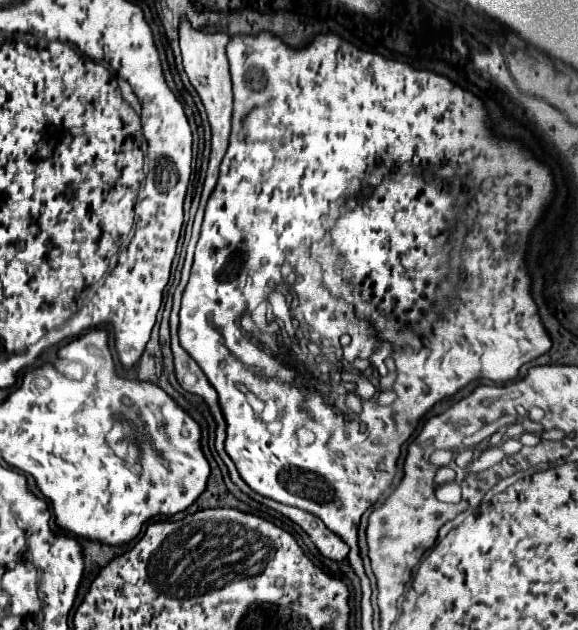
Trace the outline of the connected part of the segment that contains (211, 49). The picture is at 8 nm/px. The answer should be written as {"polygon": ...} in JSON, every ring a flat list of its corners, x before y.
{"polygon":[[184,16,180,18,180,50,184,56,184,70,186,70,192,86,200,94,200,100,206,108,206,114,208,114,208,120,212,126,212,154,210,154,210,164,208,164,200,202,206,202,208,196,212,194,216,180,218,180,218,166,228,148,230,116,232,116,232,84,230,84,230,72,228,72,228,62,226,62,226,52,224,52,228,38,230,36,224,32,212,34,206,30,198,30,188,22,188,18,184,18]]}

